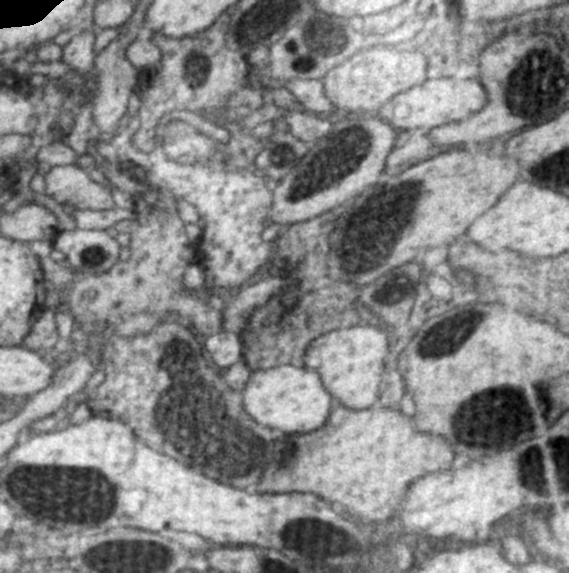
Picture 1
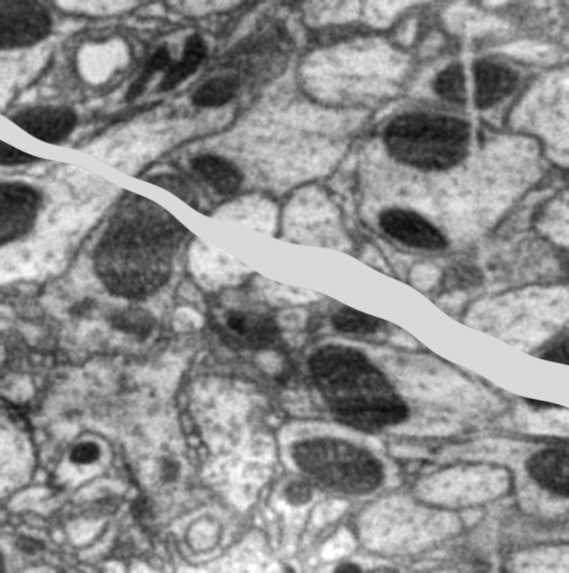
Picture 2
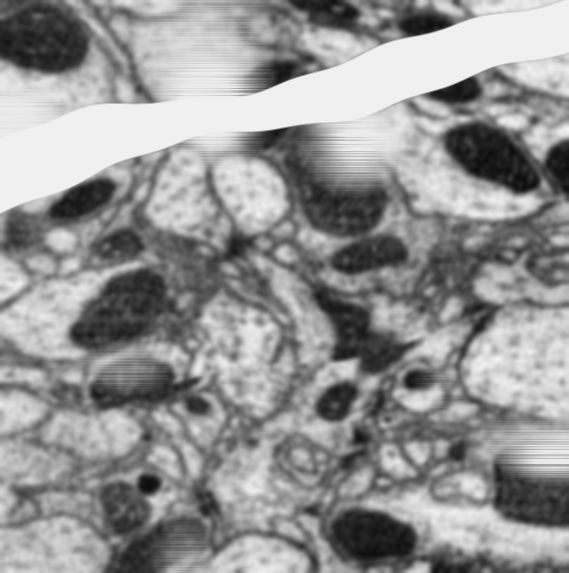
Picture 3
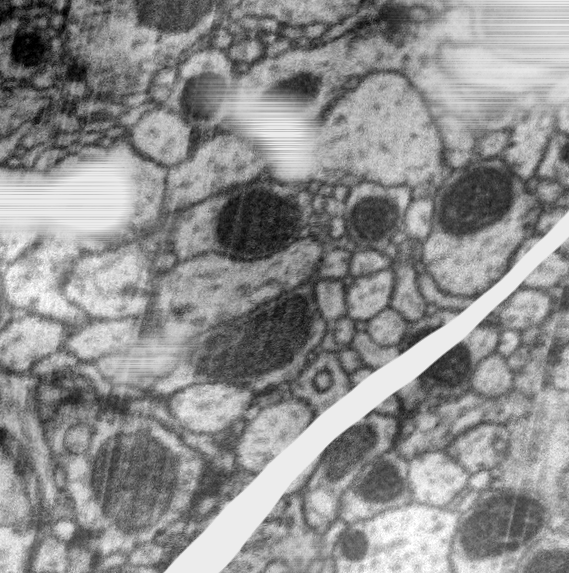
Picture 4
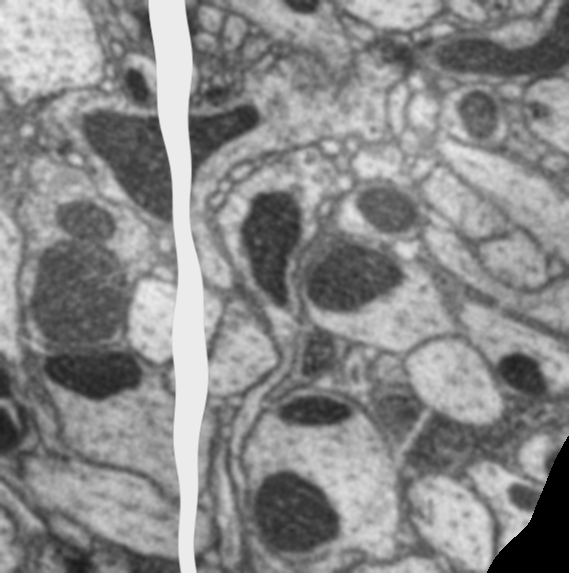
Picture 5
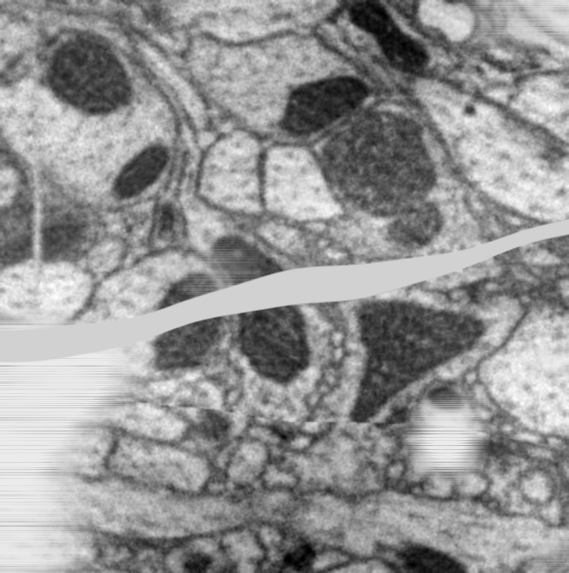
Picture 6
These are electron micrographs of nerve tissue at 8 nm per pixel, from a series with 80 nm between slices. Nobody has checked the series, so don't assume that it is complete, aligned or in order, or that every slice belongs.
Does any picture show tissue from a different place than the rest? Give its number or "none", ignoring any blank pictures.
4

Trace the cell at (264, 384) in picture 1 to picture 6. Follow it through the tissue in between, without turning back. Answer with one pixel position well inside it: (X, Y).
(296, 186)

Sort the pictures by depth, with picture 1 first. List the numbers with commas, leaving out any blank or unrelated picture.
1, 2, 3, 5, 6

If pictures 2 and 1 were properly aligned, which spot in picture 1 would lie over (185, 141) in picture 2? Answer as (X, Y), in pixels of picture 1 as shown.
(262, 500)

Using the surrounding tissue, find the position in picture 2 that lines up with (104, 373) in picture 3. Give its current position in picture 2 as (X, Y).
(363, 452)

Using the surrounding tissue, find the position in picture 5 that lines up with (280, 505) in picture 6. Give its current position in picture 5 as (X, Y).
(372, 109)

